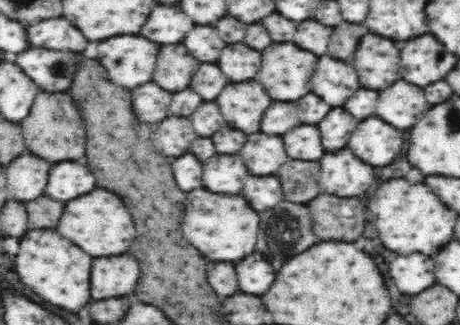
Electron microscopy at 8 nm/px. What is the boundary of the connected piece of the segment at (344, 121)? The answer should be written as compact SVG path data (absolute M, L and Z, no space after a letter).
M334 107L322 123L318 123L318 129L322 133L322 145L326 151L338 151L346 147L352 131L356 129L354 117L344 111L342 107Z

